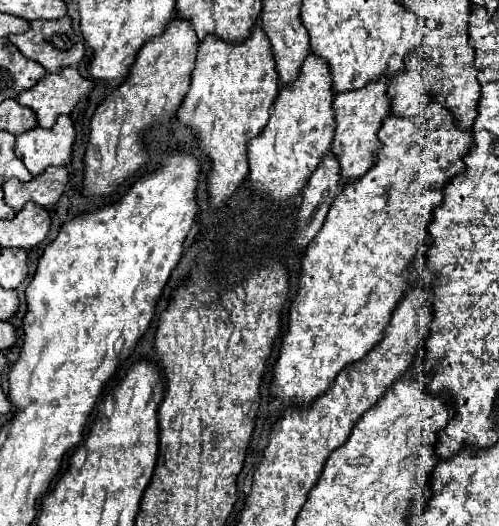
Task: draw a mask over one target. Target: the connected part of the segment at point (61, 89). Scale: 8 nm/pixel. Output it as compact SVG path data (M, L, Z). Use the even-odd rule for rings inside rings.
M63 68L61 74L47 74L31 90L19 94L17 102L37 114L41 128L51 128L59 114L71 114L81 96L89 94L95 84L81 76L77 68Z

